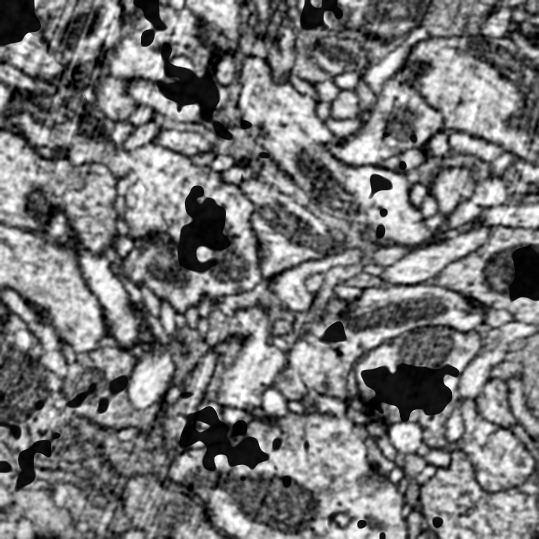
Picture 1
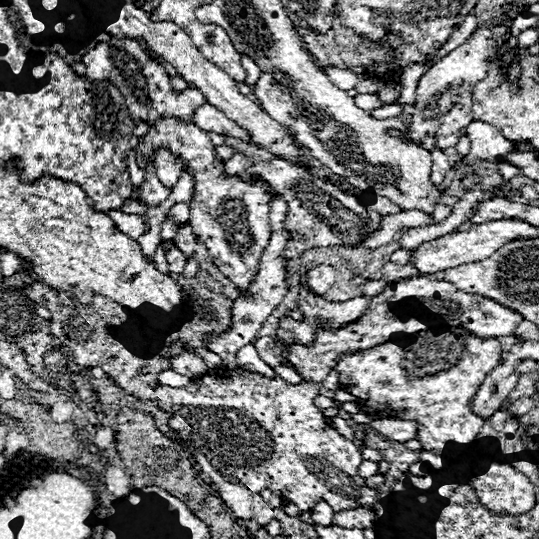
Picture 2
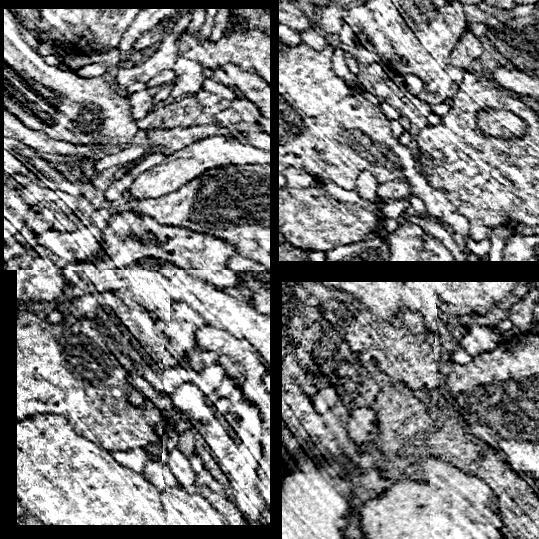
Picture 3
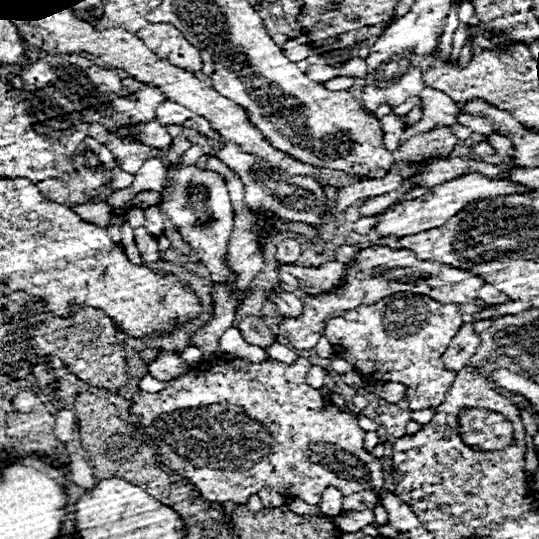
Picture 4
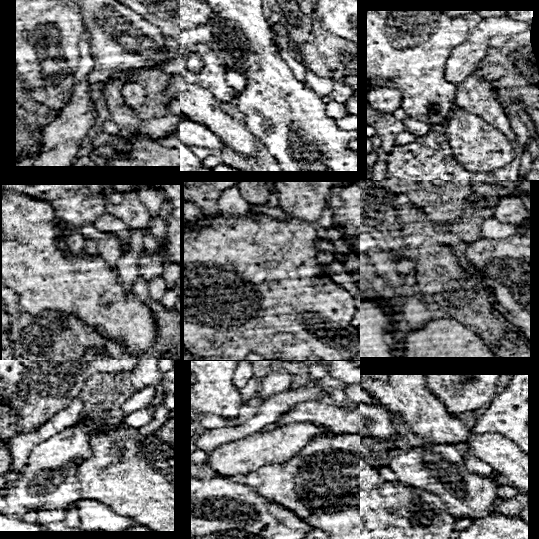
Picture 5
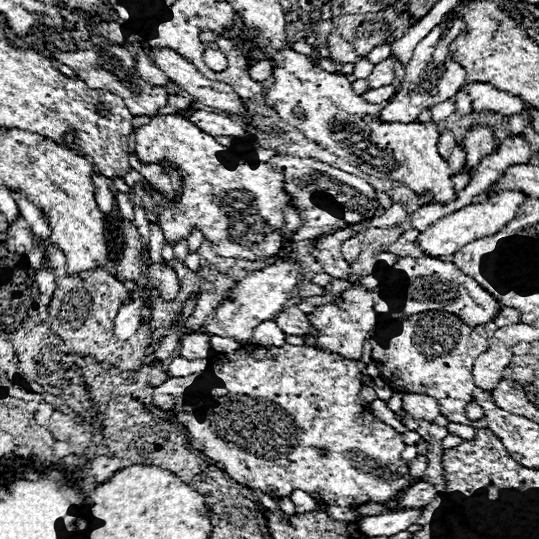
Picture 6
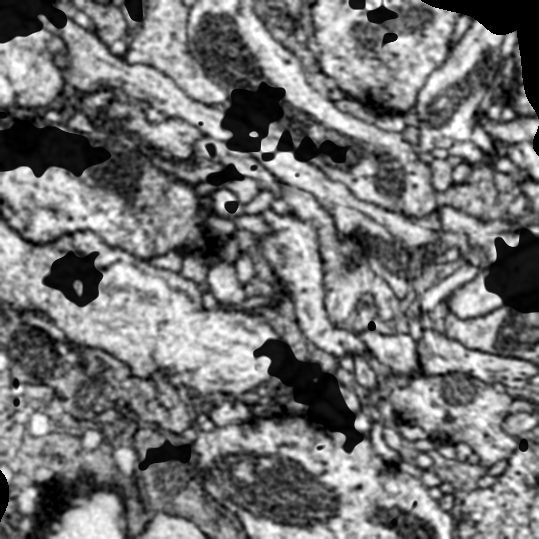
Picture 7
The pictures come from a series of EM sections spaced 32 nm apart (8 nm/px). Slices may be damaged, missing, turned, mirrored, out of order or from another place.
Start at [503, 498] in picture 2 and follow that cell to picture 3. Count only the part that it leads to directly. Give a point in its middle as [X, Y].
[504, 124]

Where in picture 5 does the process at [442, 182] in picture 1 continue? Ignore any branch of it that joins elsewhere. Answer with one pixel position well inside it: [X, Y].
[277, 382]

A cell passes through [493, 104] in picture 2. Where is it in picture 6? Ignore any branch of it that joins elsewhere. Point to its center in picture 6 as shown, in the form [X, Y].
[515, 44]

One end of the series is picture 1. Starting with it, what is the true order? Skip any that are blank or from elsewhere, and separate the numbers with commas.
1, 6, 5, 2, 4, 3, 7

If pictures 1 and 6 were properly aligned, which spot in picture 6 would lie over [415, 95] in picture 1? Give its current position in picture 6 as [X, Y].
[440, 55]

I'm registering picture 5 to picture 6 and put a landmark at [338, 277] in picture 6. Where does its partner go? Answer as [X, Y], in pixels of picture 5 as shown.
[122, 123]

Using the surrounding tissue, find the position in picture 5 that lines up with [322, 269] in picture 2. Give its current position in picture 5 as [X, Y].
[132, 89]

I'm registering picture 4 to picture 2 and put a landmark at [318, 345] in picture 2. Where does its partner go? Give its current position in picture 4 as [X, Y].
[303, 310]

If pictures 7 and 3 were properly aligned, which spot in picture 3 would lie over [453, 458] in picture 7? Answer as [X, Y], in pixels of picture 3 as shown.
[406, 89]

